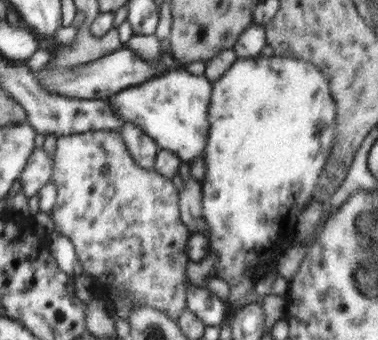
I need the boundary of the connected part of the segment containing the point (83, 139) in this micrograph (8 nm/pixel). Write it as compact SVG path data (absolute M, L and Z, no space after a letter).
M101 129L57 136L50 181L56 188L53 207L48 212L54 224L54 234L71 241L83 268L82 274L89 276L93 285L106 291L117 290L121 296L127 296L131 302L130 310L149 306L177 321L186 306L189 286L189 280L185 278L187 258L183 256L183 246L190 233L179 220L177 190L169 177L153 168L140 167L117 131Z

